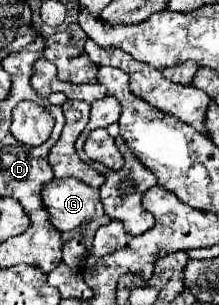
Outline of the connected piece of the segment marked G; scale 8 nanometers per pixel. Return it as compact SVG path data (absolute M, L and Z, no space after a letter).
M54 178L42 188L42 204L56 230L68 232L104 216L100 192L78 178Z

